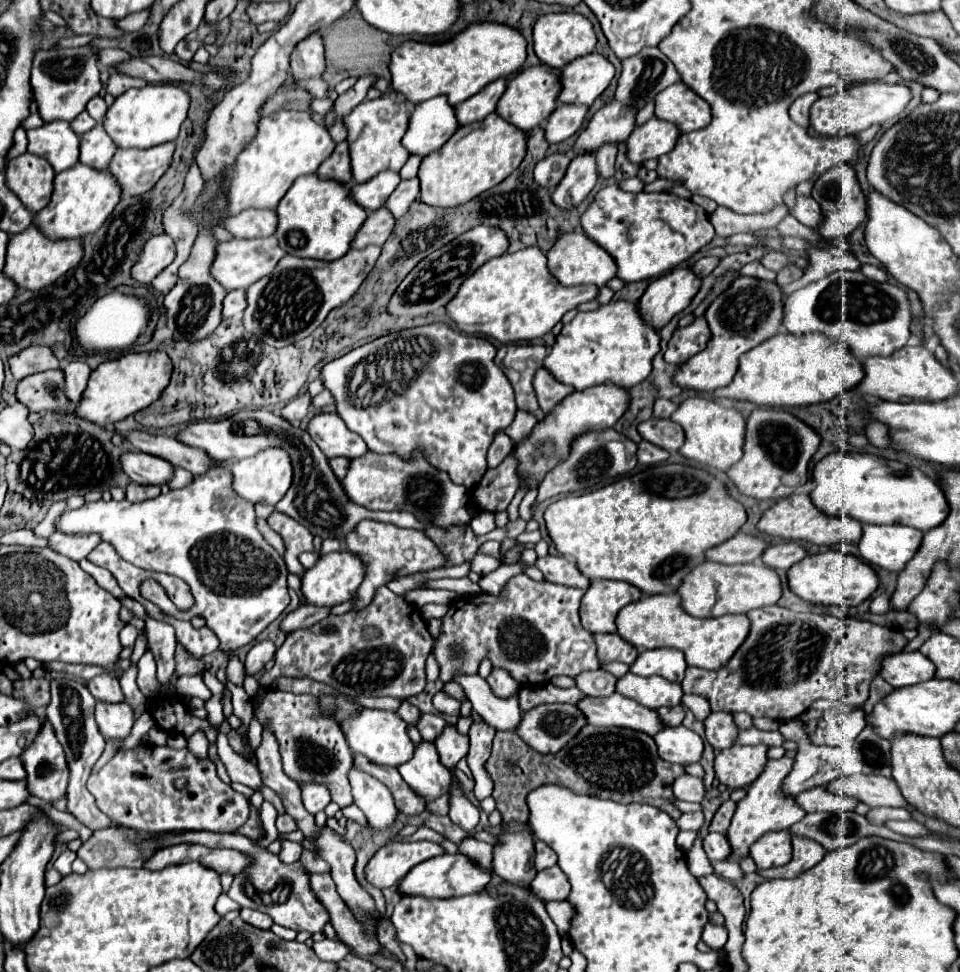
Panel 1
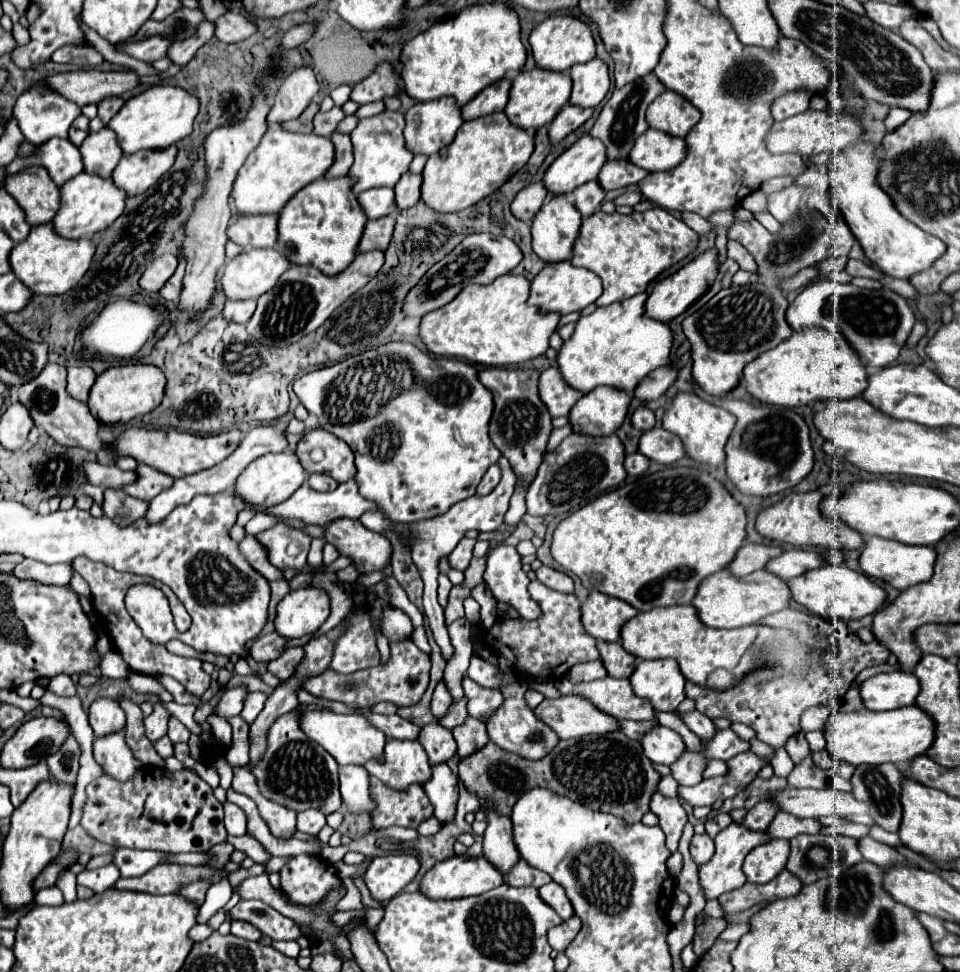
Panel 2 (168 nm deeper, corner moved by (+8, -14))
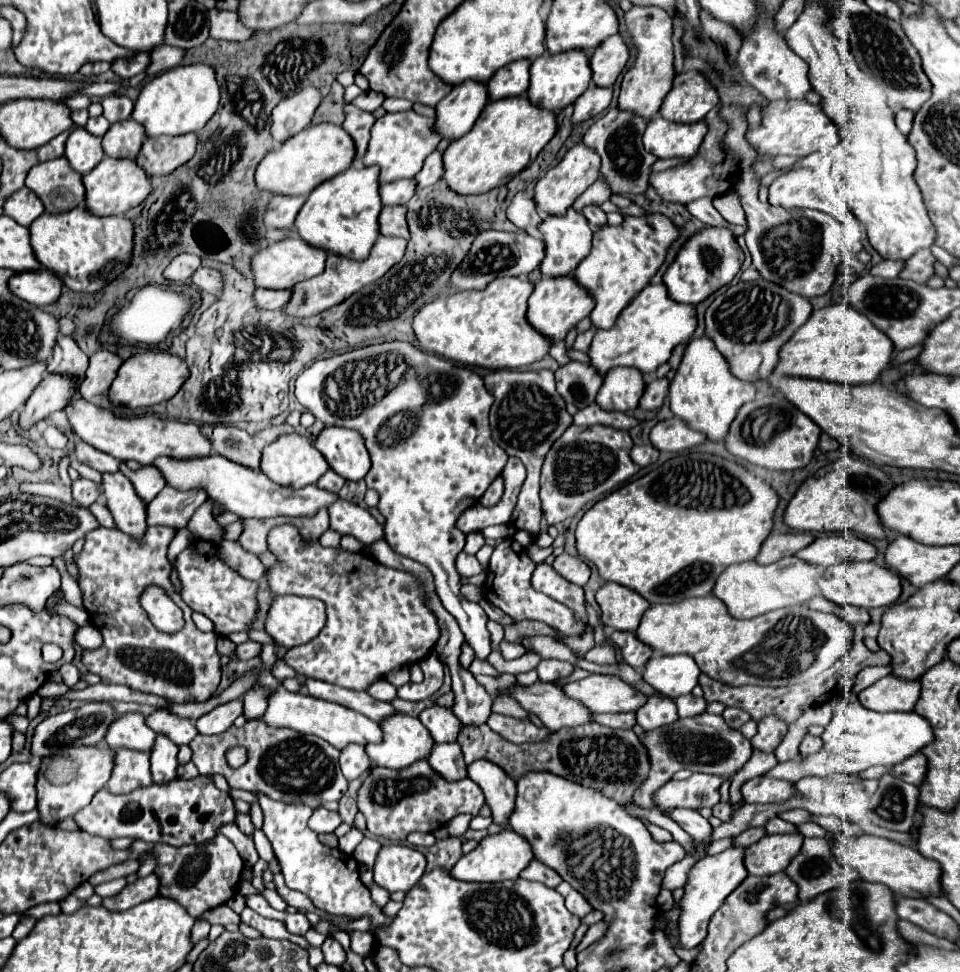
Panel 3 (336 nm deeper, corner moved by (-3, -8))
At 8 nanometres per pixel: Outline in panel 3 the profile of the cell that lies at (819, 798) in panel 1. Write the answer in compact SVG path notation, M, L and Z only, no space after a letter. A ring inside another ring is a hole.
M774 816L774 818L768 820L768 824L766 824L766 832L768 832L768 834L792 834L792 832L798 832L798 828L796 828L796 824L786 822L786 820L782 820L780 816Z

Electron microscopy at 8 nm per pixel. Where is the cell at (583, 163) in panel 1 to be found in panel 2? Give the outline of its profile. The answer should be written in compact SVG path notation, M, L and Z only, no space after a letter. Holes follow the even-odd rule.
M547 198L533 218L533 252L547 264L571 260L581 216L569 198Z

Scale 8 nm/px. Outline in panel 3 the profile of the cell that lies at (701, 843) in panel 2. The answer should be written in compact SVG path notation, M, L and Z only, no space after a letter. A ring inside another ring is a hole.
M676 808L670 812L670 818L674 822L678 822L698 844L710 842L712 838L712 826L708 822L708 818L704 818L698 810L690 810L690 808Z

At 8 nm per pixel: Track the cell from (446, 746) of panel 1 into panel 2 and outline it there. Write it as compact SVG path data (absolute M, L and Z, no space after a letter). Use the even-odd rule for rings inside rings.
M431 722L427 726L421 726L419 730L419 738L417 738L423 748L427 750L427 756L429 756L429 762L431 764L437 764L437 762L447 762L455 752L457 752L457 746L453 742L453 734L451 730L443 728L441 724L437 722Z

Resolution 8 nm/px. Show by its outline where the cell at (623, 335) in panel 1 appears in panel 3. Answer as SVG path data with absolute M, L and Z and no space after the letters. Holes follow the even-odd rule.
M648 284L636 300L632 300L618 316L616 324L608 330L596 330L594 340L590 344L588 356L590 366L606 376L610 368L616 366L632 366L638 368L642 374L652 374L658 370L660 364L668 362L672 350L680 342L688 342L696 330L696 310L690 304L678 304L666 296L664 284Z

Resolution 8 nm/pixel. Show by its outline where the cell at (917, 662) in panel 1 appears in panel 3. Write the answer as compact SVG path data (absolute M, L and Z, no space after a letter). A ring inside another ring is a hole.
M888 674L862 690L858 700L876 712L910 712L920 698L920 688L920 680L900 680Z

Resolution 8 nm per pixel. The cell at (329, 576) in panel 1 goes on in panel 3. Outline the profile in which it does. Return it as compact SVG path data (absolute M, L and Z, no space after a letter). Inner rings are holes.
M278 596L266 618L266 632L280 646L300 646L310 642L326 624L322 600L306 596Z

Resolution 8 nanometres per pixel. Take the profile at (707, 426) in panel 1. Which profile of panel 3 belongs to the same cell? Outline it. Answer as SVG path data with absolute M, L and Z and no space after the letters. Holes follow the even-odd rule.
M706 336L694 338L686 346L686 354L678 368L678 374L670 382L670 408L676 418L684 420L692 430L702 432L712 442L724 442L732 420L742 404L754 398L756 390L750 382L738 380L730 374L726 358L714 348L714 342Z

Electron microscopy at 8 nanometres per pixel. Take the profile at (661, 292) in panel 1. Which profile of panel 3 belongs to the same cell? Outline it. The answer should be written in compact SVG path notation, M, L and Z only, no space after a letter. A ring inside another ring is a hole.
M706 228L694 238L690 238L678 252L674 264L668 266L664 274L664 284L668 288L668 298L680 304L700 304L712 292L728 284L744 262L744 252L740 250L736 238L726 228Z

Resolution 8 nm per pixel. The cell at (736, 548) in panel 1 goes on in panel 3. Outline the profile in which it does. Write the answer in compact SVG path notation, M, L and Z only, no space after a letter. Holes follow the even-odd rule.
M772 532L768 536L768 540L764 540L760 554L756 556L756 562L758 564L772 564L772 562L780 560L782 556L796 554L798 550L806 548L812 540L814 540L814 536L808 532L788 532L788 534Z

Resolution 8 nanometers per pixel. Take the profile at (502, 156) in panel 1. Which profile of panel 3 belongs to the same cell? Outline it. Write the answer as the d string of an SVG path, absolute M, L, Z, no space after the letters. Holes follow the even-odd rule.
M526 96L488 102L472 130L446 148L444 182L462 196L484 194L504 186L540 154L554 132L556 114L532 106Z

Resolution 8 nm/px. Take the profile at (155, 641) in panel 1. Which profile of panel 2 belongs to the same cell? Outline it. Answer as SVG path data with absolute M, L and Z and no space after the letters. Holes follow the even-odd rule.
M155 704L153 714L145 718L145 736L151 742L157 742L159 738L163 738L167 734L167 720L169 720L169 716L171 714L161 704Z

